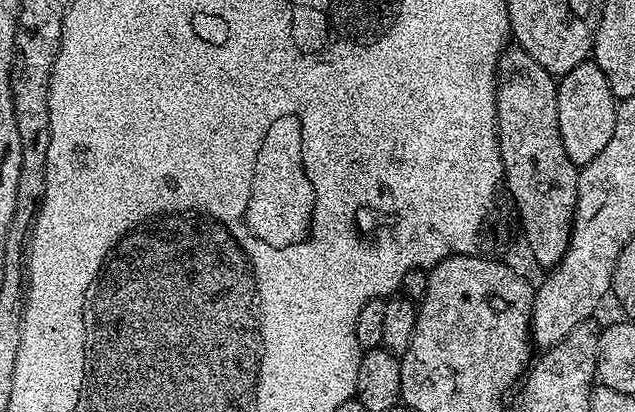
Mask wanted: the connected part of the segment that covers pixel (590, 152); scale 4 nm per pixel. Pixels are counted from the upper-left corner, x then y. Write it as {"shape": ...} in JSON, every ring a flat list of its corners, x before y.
{"shape":[[591,59,583,60,574,70,559,77,556,86,558,98,558,126,562,134,562,146,566,146,566,154,570,154,570,162,583,166,594,162,598,154,610,142,610,134,614,134,618,98,610,90,610,82,606,82,606,74]]}

